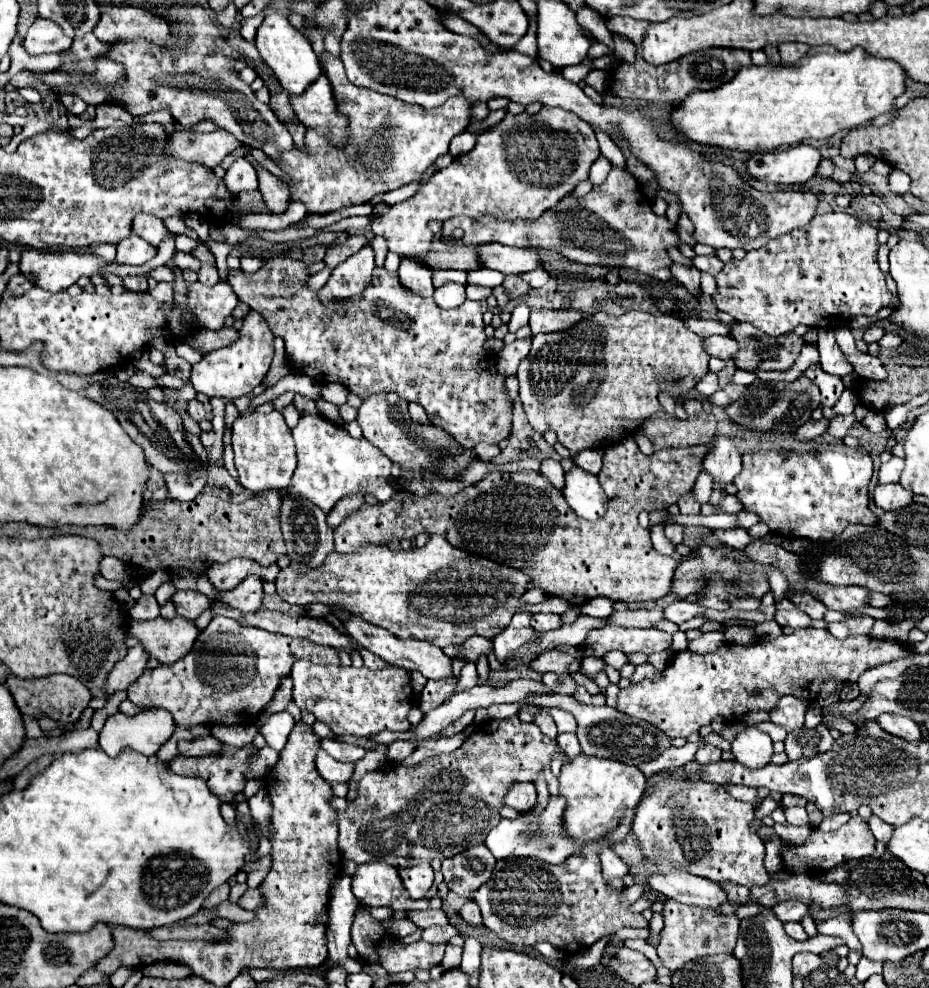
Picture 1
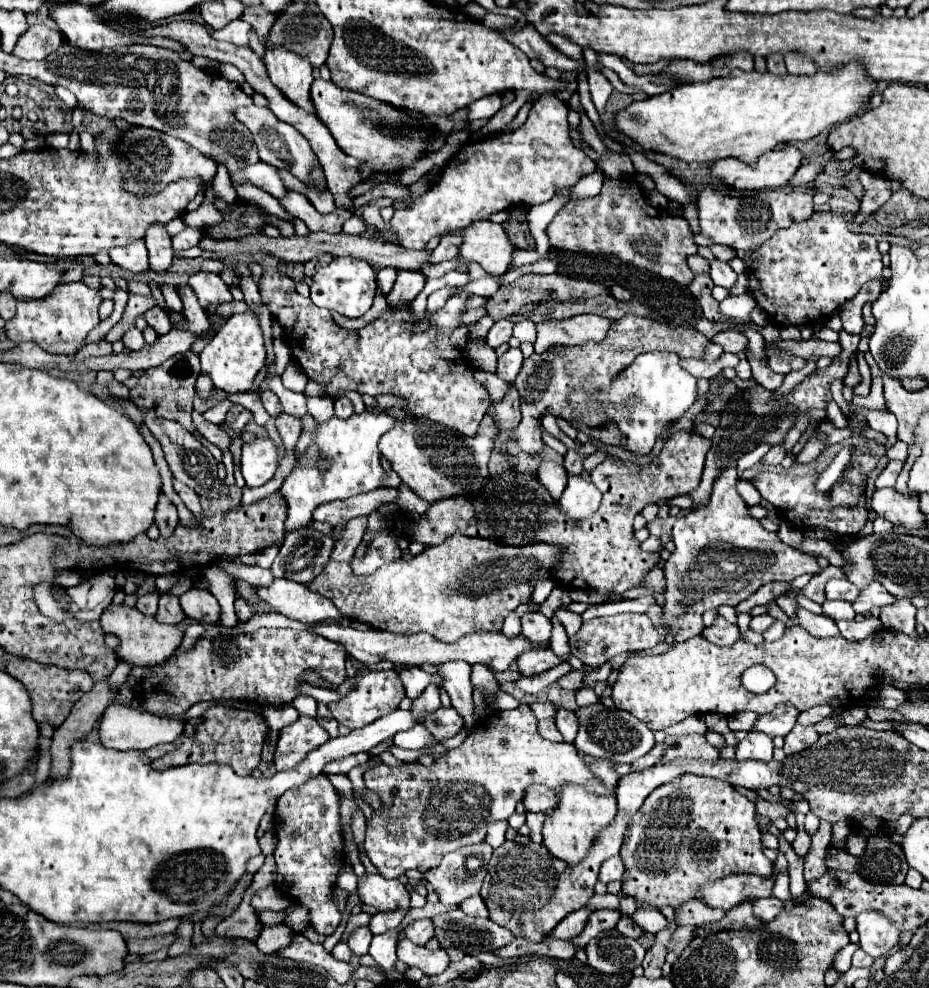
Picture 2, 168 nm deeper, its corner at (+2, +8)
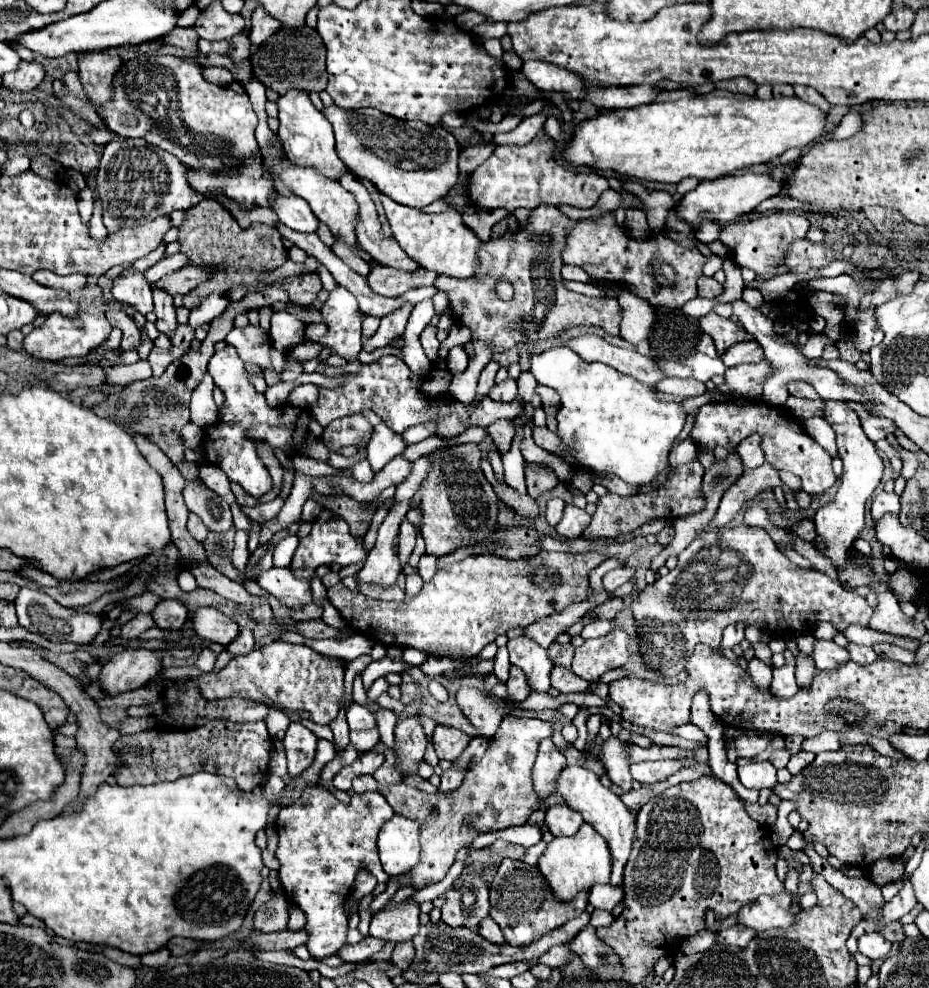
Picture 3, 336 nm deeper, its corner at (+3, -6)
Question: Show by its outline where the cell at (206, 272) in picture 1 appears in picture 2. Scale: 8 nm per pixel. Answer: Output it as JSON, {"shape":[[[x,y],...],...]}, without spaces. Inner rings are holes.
{"shape":[[[196,272],[190,276],[188,284],[192,286],[194,294],[198,296],[198,302],[202,308],[208,306],[218,306],[224,302],[230,302],[230,290],[228,286],[222,282],[222,278],[218,274],[212,272]]]}

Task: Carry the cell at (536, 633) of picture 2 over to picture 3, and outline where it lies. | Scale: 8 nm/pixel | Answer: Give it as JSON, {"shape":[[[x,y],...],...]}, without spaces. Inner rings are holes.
{"shape":[[[527,636],[509,640],[507,648],[511,654],[511,664],[519,666],[525,672],[531,692],[547,692],[551,688],[549,672],[553,668],[547,650]]]}

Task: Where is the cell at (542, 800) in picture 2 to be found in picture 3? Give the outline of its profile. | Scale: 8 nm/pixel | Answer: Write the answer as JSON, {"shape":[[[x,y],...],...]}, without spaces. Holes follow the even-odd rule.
{"shape":[[[565,804],[551,806],[545,816],[545,824],[549,826],[553,836],[573,836],[583,822],[583,816],[577,814],[577,810],[567,810]]]}

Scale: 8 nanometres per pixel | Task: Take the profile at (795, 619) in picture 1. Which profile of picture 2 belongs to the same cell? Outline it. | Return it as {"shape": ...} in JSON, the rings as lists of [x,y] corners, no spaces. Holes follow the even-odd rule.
{"shape":[[[798,608],[796,610],[796,618],[800,620],[800,626],[806,628],[812,636],[818,636],[818,638],[828,638],[828,636],[836,636],[838,634],[838,628],[834,624],[832,618],[828,616],[818,616],[818,614],[812,614],[804,608]]]}

